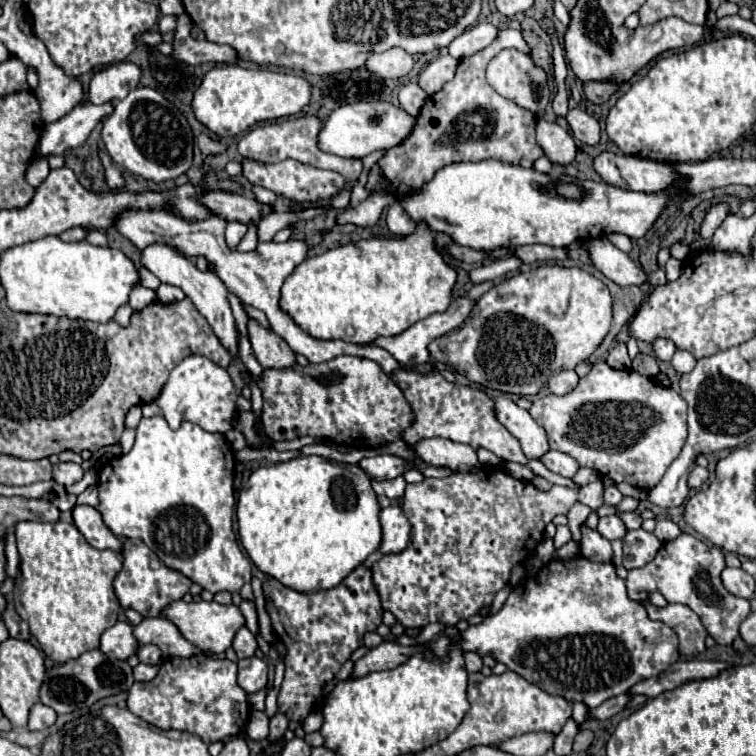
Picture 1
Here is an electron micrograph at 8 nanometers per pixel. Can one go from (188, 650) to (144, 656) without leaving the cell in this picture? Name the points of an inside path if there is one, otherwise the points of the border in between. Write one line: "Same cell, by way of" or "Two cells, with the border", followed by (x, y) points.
Two cells, with the border (138, 648), (141, 648), (143, 645), (148, 644), (157, 645), (157, 647), (161, 649), (162, 656), (164, 658)

